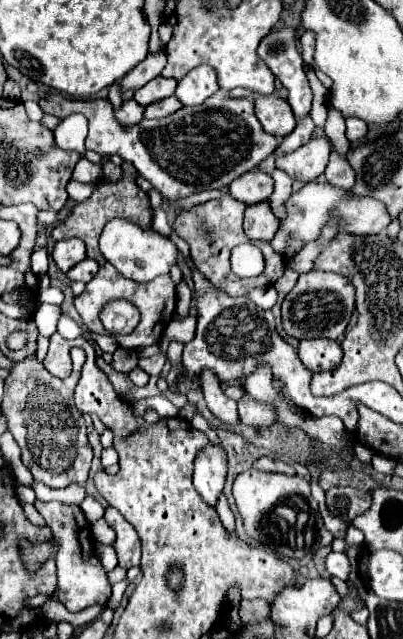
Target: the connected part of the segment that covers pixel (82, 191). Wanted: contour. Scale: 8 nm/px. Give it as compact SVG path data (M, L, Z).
M71 180L67 184L67 192L69 192L69 200L71 202L87 200L93 194L93 190L95 190L93 184L83 184L83 182L77 182L77 180Z

